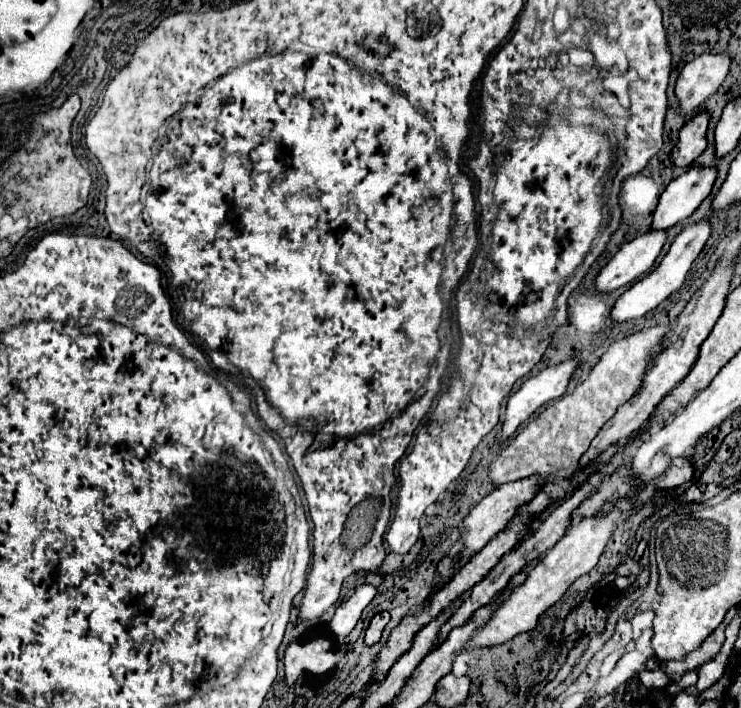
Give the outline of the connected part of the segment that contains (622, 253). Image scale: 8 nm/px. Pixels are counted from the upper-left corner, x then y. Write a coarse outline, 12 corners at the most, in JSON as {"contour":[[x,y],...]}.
{"contour":[[647,232],[619,248],[595,280],[601,294],[641,278],[667,234]]}

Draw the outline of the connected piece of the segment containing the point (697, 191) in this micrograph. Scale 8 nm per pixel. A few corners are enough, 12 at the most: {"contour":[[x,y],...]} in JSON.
{"contour":[[689,168],[659,198],[651,230],[669,230],[709,196],[717,170]]}

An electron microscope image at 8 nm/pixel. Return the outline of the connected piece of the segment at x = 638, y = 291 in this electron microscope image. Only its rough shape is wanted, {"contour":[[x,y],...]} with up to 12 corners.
{"contour":[[707,222],[685,226],[653,272],[617,298],[611,320],[643,318],[683,286]]}

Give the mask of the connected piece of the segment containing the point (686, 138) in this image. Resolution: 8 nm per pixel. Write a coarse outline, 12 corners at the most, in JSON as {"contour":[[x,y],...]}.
{"contour":[[697,114],[679,132],[675,166],[691,166],[707,148],[709,114]]}

